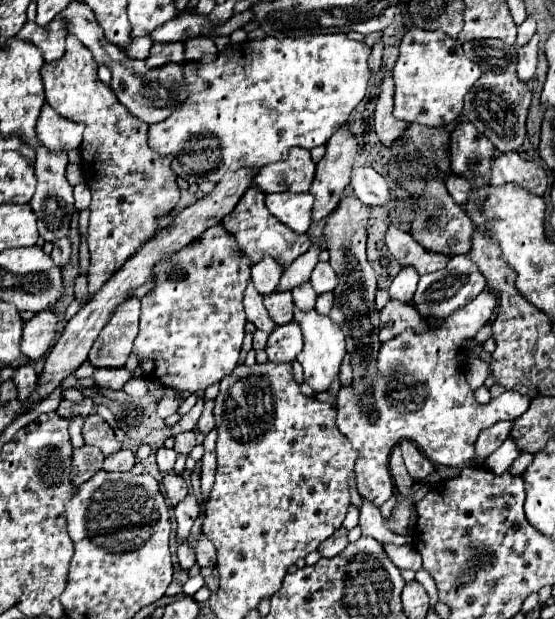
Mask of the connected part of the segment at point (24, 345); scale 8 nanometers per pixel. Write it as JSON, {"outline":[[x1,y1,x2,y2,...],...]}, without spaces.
{"outline":[[49,310,37,312,33,320,25,322,25,332,21,340,21,352,29,360,39,360,51,348,51,342,57,334,57,316]]}

